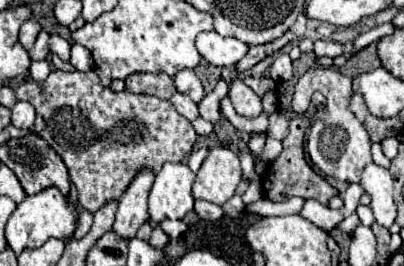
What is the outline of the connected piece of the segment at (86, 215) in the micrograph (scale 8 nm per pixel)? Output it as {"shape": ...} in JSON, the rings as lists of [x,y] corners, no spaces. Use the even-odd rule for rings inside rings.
{"shape":[[[79,211],[79,217],[77,217],[77,229],[73,233],[75,239],[81,239],[93,225],[93,213],[89,211]]]}

